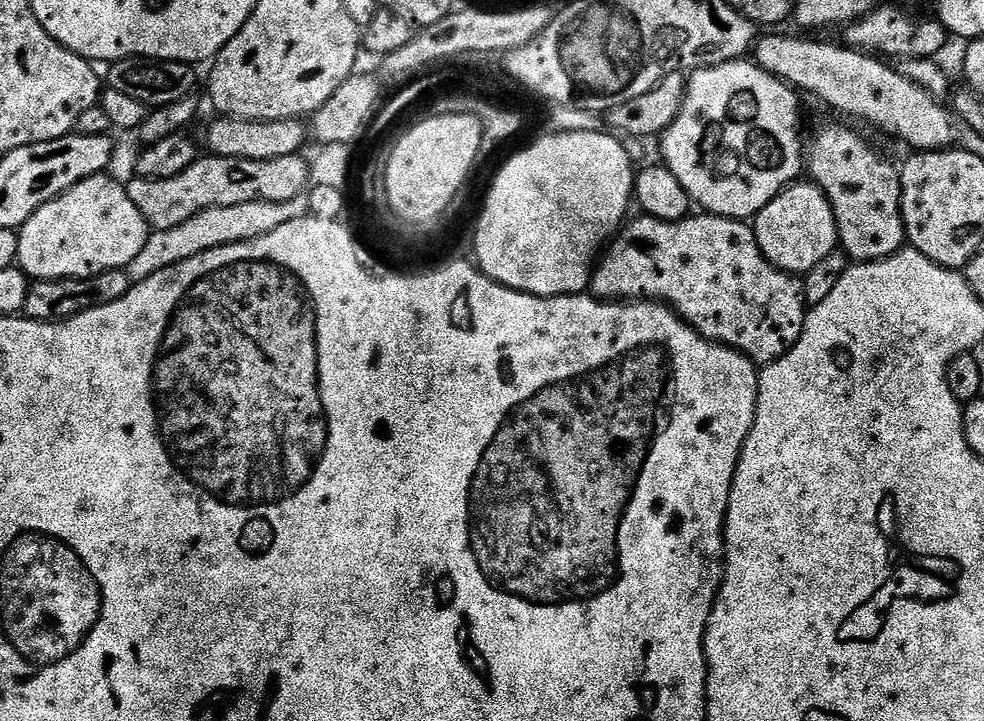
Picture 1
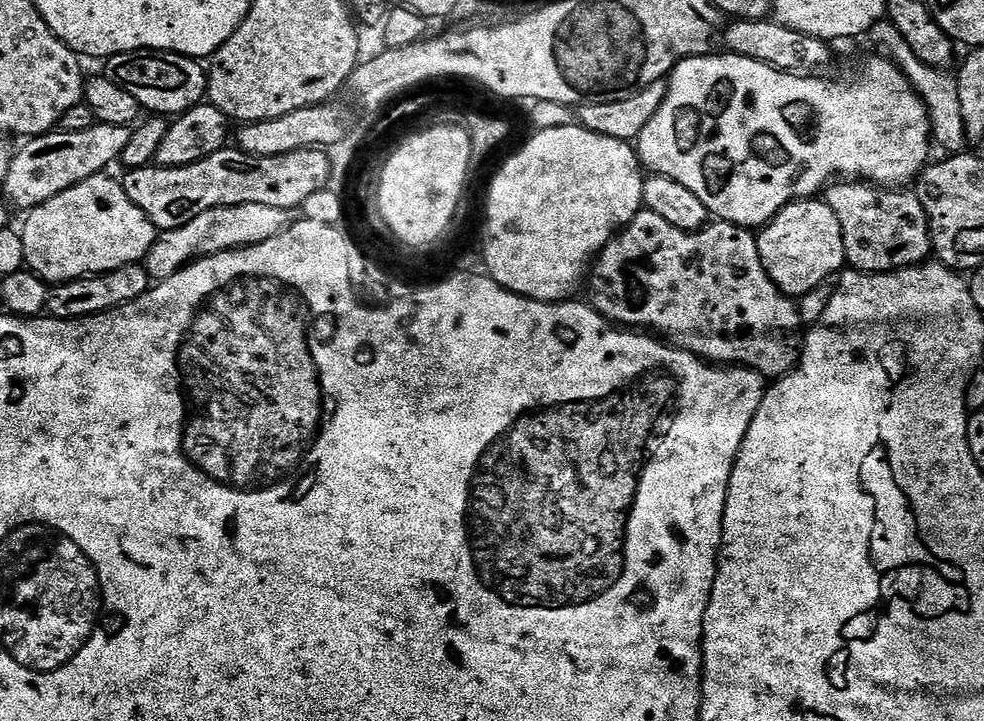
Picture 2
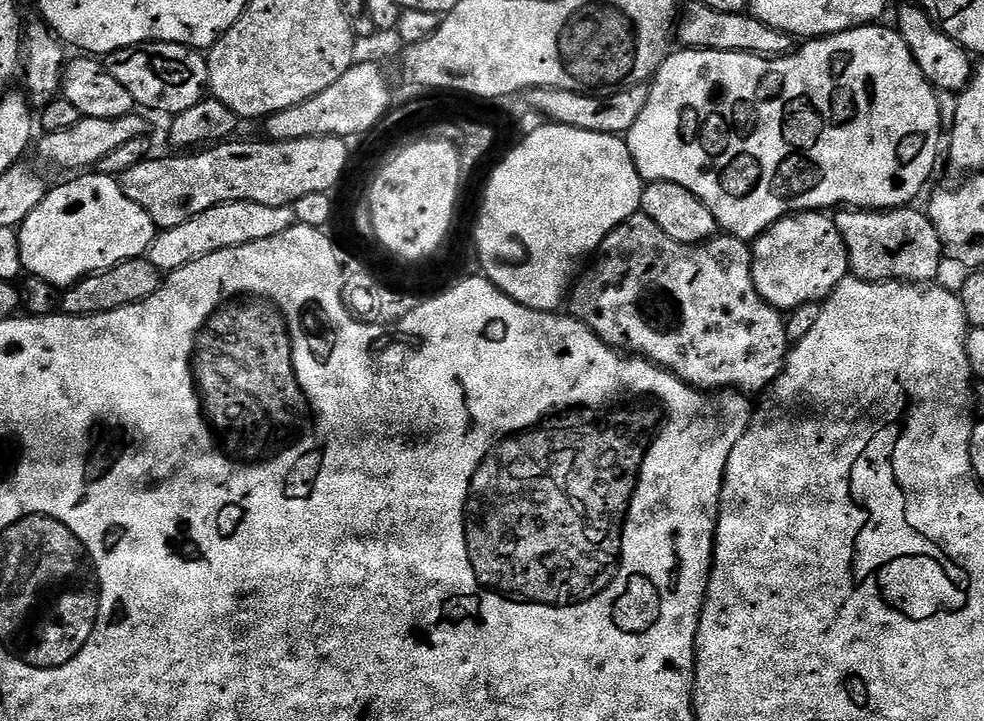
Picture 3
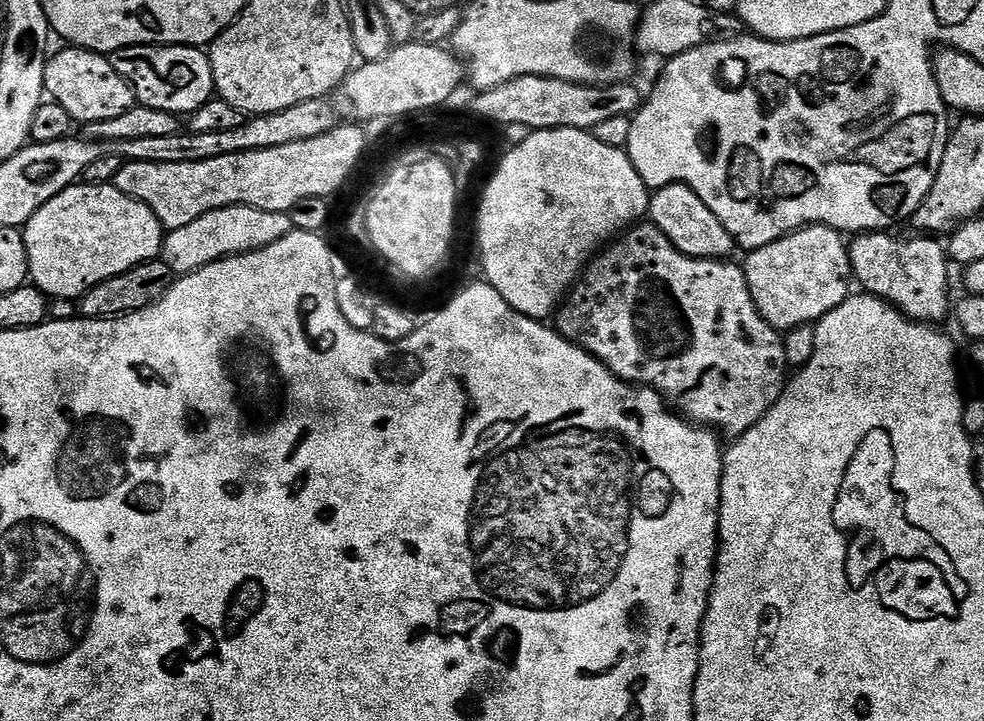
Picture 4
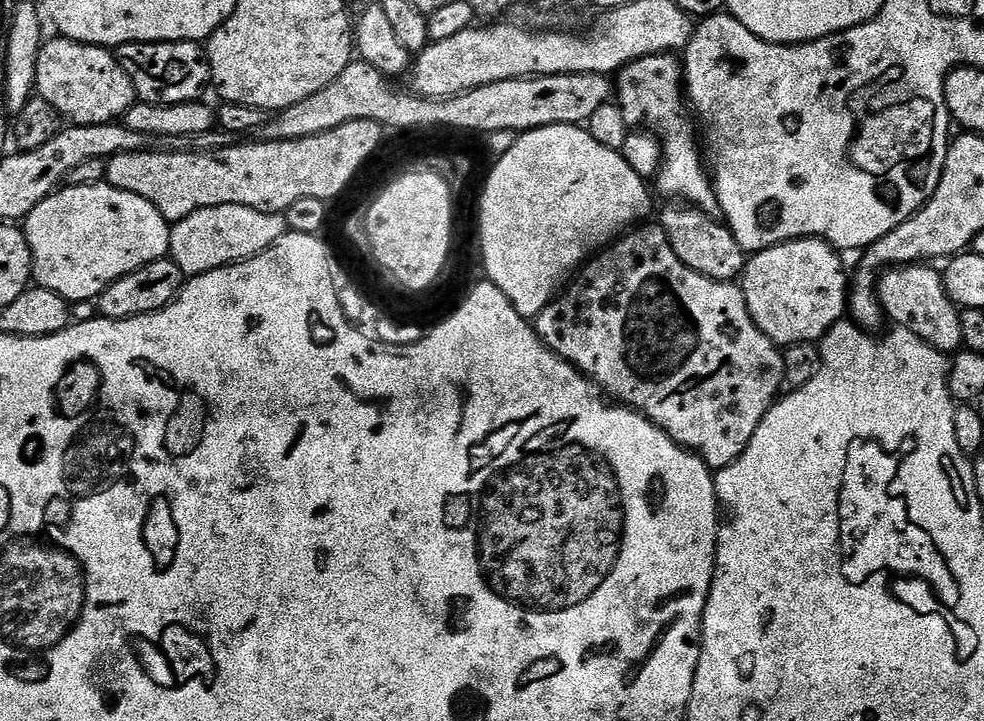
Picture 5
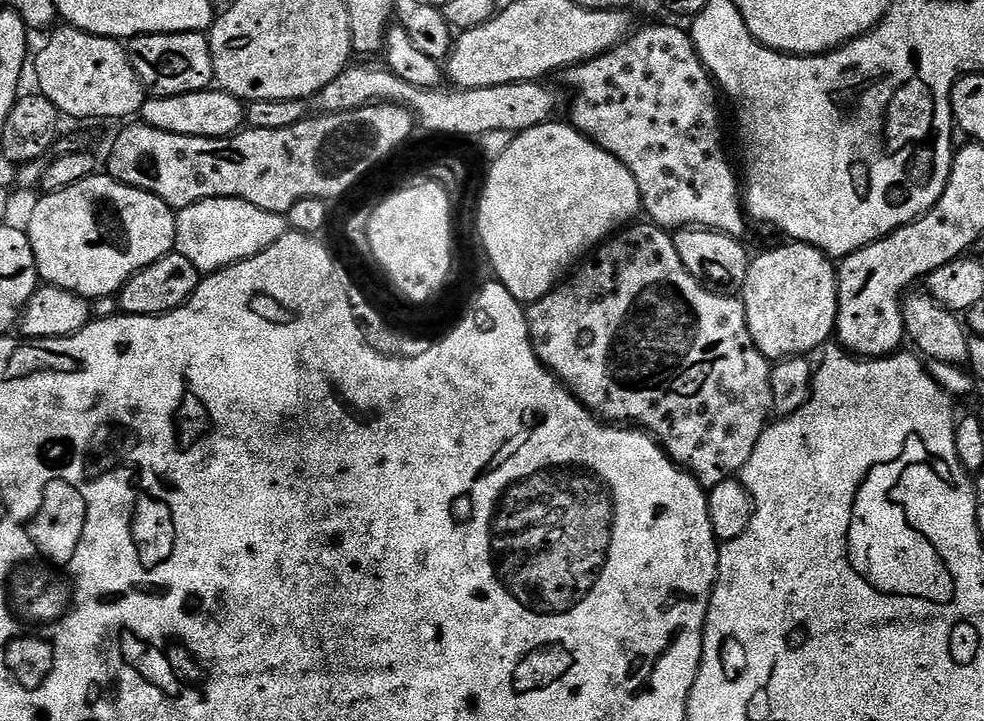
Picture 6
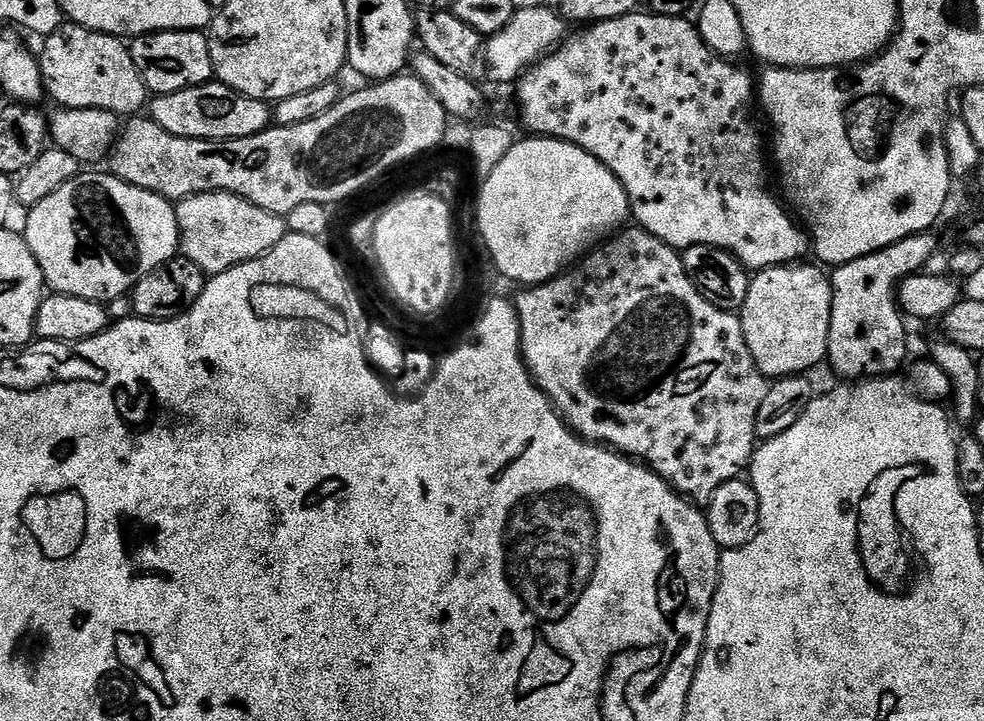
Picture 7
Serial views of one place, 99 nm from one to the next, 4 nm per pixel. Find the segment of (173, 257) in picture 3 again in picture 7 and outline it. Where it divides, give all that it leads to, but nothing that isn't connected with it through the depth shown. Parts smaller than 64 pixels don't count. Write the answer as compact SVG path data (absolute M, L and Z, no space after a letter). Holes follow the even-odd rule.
M229 192L187 196L175 205L175 210L180 227L180 252L209 277L263 256L286 235L285 217L262 210Z

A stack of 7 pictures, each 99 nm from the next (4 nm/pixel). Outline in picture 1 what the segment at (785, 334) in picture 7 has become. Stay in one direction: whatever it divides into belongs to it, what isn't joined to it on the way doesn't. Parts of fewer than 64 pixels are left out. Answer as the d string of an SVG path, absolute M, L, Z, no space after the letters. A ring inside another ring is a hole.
M797 182L777 194L754 218L754 231L766 259L775 268L793 274L814 270L822 258L838 248L836 219L830 202L824 191L811 182Z

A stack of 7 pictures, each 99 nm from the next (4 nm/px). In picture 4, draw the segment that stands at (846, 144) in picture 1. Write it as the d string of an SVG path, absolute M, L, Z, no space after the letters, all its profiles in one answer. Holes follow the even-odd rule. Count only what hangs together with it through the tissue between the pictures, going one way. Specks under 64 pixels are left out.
M891 231L861 232L855 237L856 241L848 244L848 257L852 263L852 276L861 284L863 291L869 296L877 296L886 300L892 307L898 309L911 320L919 320L921 324L939 325L939 320L949 319L950 300L948 304L948 264L950 257L943 243L928 234L916 236L892 236Z

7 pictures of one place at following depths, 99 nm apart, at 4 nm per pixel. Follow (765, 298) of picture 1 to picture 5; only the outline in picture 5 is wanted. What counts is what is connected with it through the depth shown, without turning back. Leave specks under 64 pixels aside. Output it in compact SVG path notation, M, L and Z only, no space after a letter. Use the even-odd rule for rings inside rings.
M659 226L639 228L621 235L615 243L605 247L599 255L589 259L583 265L575 283L563 294L557 296L552 303L546 305L534 318L536 335L551 352L556 353L566 363L572 364L584 373L605 397L641 412L643 416L654 421L676 444L681 444L689 452L694 452L704 459L704 463L709 468L713 470L725 468L733 464L748 449L750 438L754 438L758 426L766 418L772 405L777 403L784 383L784 353L769 336L762 334L762 330L756 328L739 283L711 280L690 270L690 266L686 266L682 262L682 258L678 258L678 254L674 254L663 228Z

